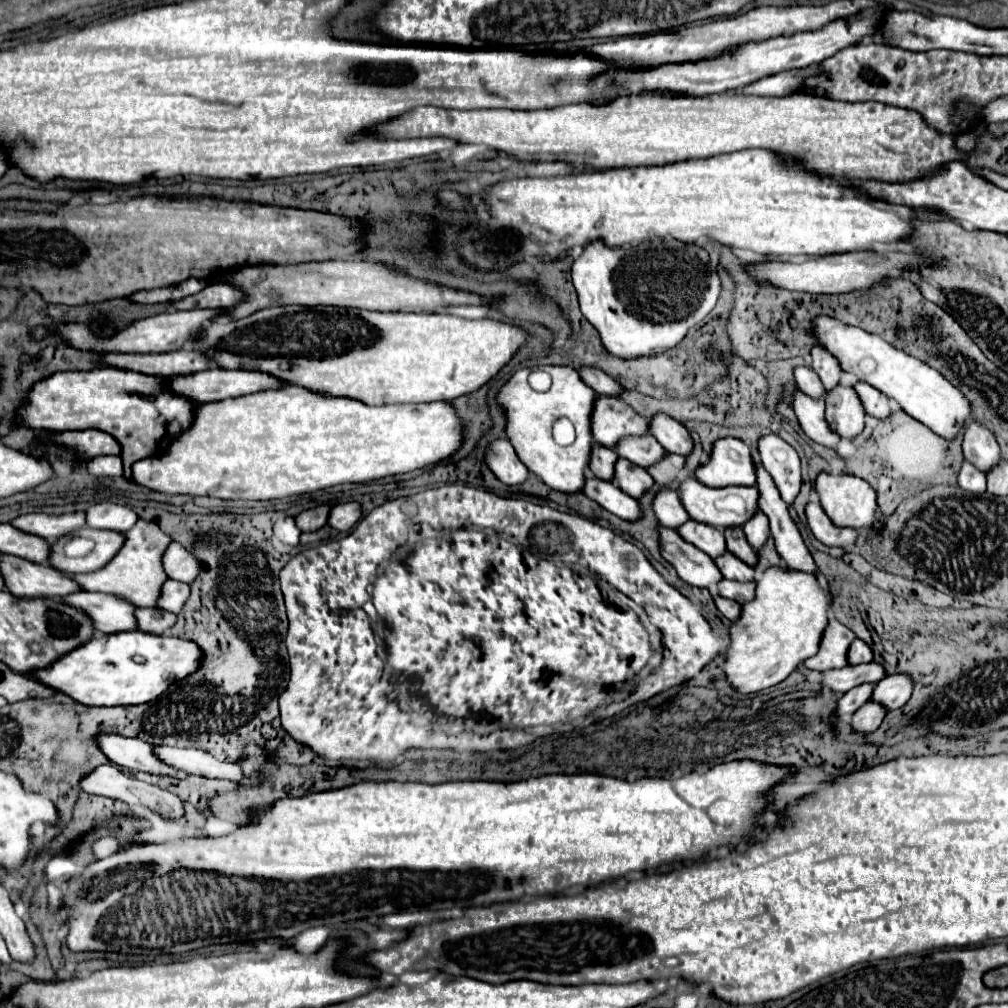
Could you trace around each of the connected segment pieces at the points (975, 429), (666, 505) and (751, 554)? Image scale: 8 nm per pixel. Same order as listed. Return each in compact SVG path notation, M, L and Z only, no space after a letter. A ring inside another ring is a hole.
M975 418L967 420L967 424L965 424L963 454L965 454L965 460L979 466L979 470L983 470L983 472L987 472L991 466L997 466L1001 460L999 444L997 444L993 432Z
M661 488L653 498L653 512L661 526L677 528L689 520L689 514L683 510L679 496L673 488Z
M741 526L725 528L725 542L727 542L727 550L731 550L737 558L743 558L743 562L747 562L749 566L757 564L757 554L749 546L749 542L747 542L745 532L743 532Z

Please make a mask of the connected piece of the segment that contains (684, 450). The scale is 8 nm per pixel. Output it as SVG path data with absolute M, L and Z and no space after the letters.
M655 414L655 418L649 420L649 434L667 452L687 456L693 450L693 440L691 440L685 424L667 414Z

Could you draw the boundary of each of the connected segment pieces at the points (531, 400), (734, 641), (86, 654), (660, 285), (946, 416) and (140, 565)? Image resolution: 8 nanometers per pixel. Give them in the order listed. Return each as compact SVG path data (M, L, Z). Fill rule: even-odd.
M539 366L539 368L521 368L517 370L507 384L497 392L497 404L505 414L505 434L513 444L521 462L537 474L547 486L561 492L579 492L585 482L585 468L589 466L591 440L591 410L597 394L579 378L577 370L569 366ZM533 370L545 370L551 374L553 384L547 392L535 392L527 378ZM557 418L569 418L575 426L577 438L571 446L555 444L551 436L551 426Z
M769 568L757 580L757 592L751 602L741 606L741 616L729 626L731 644L723 674L729 686L739 694L753 694L783 682L797 664L819 650L819 638L827 624L827 606L831 594L813 574L787 568Z
M133 630L99 638L93 636L47 668L31 672L31 676L83 706L131 706L155 700L171 682L199 668L199 662L201 650L195 642Z
M593 242L573 262L571 276L579 294L583 316L599 332L605 348L619 358L661 354L661 350L675 346L691 326L701 322L713 310L721 290L717 272L709 270L709 266L703 264L697 254L691 256L687 252L669 252L665 248L651 248L651 244L607 248L601 242Z
M817 316L811 322L811 332L817 344L823 346L833 358L837 358L843 372L855 374L859 380L863 380L863 382L855 382L853 388L867 414L875 418L887 418L891 414L891 408L885 396L889 396L897 400L899 406L911 418L919 420L931 432L943 438L953 438L969 418L971 408L967 406L967 398L963 396L963 392L959 392L959 388L951 386L951 382L947 382L939 372L931 370L927 364L917 362L917 358L911 358L901 350L895 350L891 344L883 342L883 338L875 334L867 334L865 330L859 330L855 326L847 326L829 316Z
M137 520L137 524L125 534L121 550L113 556L113 560L107 566L91 574L73 574L71 580L77 582L81 590L117 596L127 600L135 608L151 608L155 606L155 598L159 598L159 586L163 586L163 582L167 580L167 574L163 574L161 556L169 542L171 538L167 538L167 534L161 532L161 528L155 522Z

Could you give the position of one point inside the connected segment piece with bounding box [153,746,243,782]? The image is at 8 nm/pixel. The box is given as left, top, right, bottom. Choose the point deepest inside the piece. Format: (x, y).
(193, 761)

